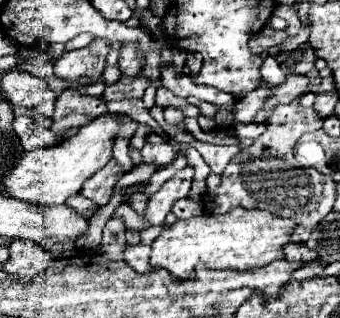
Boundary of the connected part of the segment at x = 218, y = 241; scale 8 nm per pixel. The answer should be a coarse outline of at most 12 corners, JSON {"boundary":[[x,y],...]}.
{"boundary":[[260,209],[176,221],[150,263],[245,271],[284,259],[294,219]]}

